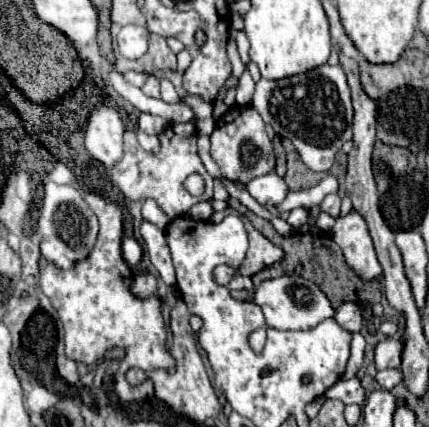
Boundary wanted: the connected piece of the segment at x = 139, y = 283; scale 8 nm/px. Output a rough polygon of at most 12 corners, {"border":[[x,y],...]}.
{"border":[[135,275],[131,293],[139,299],[157,295],[157,277]]}

